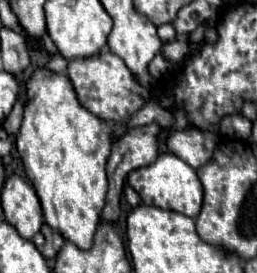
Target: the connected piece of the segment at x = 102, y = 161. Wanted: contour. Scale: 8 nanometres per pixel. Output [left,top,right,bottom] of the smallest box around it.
[16,67,114,249]

